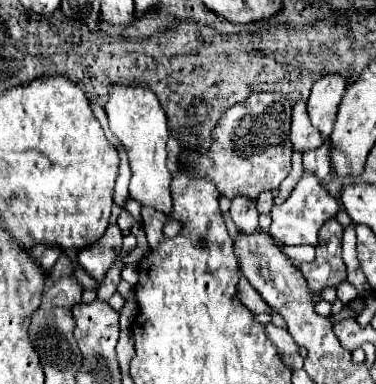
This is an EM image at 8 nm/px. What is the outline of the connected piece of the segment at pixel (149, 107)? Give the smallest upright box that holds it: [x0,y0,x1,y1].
[105,87,171,211]

